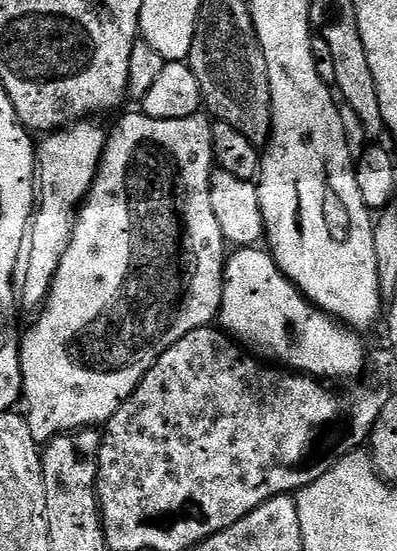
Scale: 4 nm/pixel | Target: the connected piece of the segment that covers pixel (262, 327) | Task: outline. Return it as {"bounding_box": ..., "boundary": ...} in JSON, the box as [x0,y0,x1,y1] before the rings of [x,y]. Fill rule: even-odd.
{"bounding_box":[218,246,366,382],"boundary":[[[253,246],[233,253],[224,262],[218,324],[237,344],[265,361],[324,382],[356,378],[365,371],[366,351],[359,335],[310,303],[282,274],[271,251]]]}

